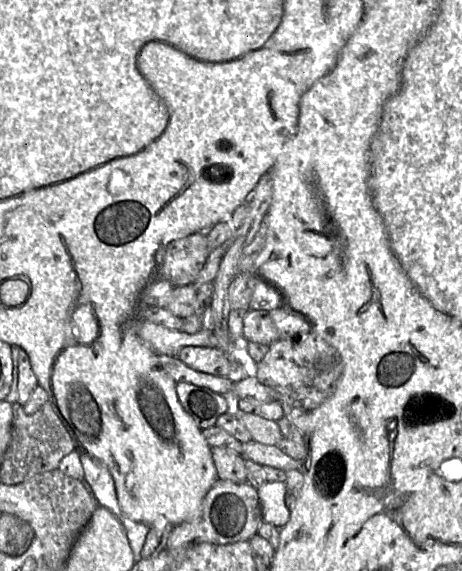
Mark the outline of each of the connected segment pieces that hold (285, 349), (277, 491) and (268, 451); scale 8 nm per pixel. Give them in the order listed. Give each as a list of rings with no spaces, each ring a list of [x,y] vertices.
[[[311,331],[296,338],[280,338],[270,344],[265,357],[256,364],[255,377],[272,388],[286,408],[311,411],[332,395],[343,370],[344,363],[339,352]]]
[[[266,482],[257,492],[263,521],[281,529],[288,522],[291,513],[285,501],[285,483]]]
[[[251,440],[243,443],[242,456],[263,466],[271,466],[283,471],[302,470],[302,461],[295,460],[275,445],[261,444]]]

